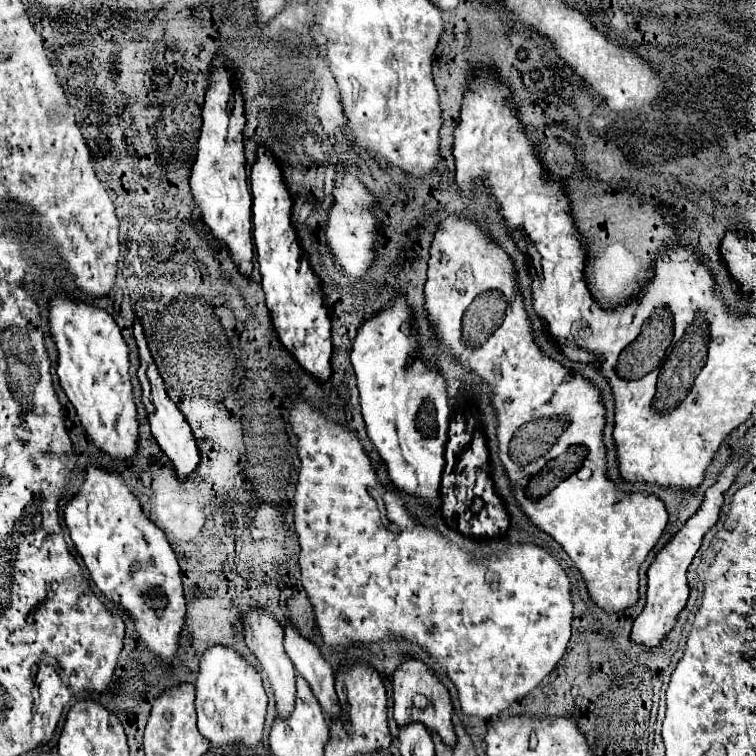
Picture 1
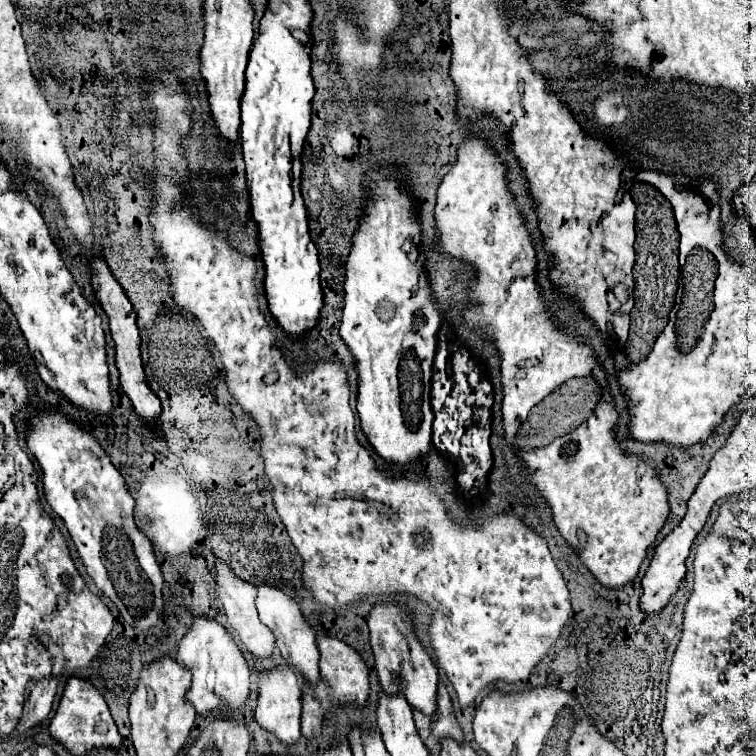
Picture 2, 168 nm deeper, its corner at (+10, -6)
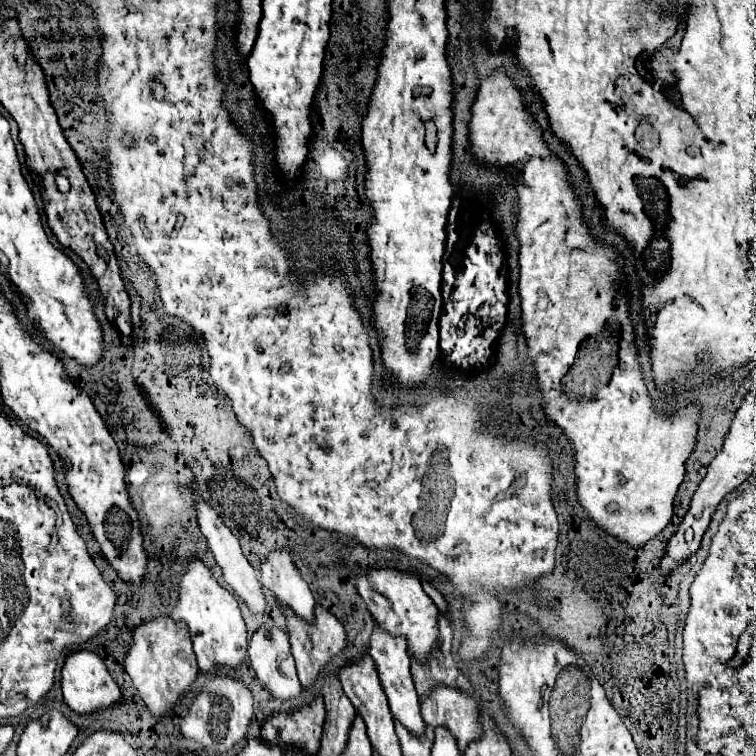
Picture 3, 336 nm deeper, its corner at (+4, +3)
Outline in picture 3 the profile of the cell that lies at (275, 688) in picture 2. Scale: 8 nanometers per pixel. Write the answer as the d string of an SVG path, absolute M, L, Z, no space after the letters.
M279 627L257 629L251 637L251 643L249 643L249 659L251 659L251 667L257 673L257 677L265 683L265 687L277 699L287 701L287 699L293 699L301 693L301 683L299 683L299 677L297 677L297 669L295 669L291 649L289 649L289 637L283 629L279 629Z

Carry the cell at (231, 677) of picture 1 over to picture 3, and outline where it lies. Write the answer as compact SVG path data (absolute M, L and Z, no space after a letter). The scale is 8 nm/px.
M191 559L187 563L187 571L179 581L179 595L171 617L189 625L189 637L201 671L211 671L217 665L237 667L247 657L247 629L237 597L213 579L211 569L201 559Z

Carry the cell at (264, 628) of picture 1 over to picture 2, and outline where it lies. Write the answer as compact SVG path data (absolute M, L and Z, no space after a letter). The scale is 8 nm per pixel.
M217 560L217 590L219 596L223 600L223 608L225 608L225 616L227 622L231 624L231 628L235 630L235 634L239 636L241 644L247 648L247 652L251 652L253 658L271 658L273 650L275 650L275 638L273 632L269 632L269 628L261 622L257 606L255 606L255 596L257 596L257 588L249 582L243 582L241 578L237 578L221 560Z

